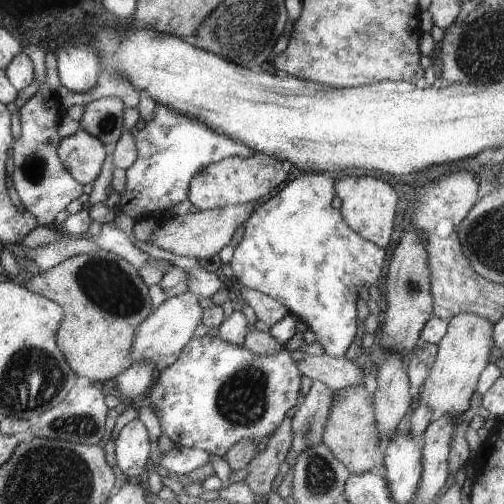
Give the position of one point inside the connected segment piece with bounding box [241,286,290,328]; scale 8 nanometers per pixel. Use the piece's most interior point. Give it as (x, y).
(270, 311)

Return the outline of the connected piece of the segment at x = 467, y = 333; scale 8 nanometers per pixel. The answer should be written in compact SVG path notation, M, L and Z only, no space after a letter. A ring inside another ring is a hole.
M461 313L449 320L445 338L438 344L438 355L429 378L418 393L425 400L435 417L454 414L461 417L475 403L477 384L487 364L493 362L494 324L475 313Z

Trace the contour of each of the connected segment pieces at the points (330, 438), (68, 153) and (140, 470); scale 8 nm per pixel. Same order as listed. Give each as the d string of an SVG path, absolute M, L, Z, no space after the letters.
M364 384L338 391L335 408L326 424L323 442L348 466L352 474L369 473L369 470L375 468L375 464L384 458L385 447L376 421L374 393Z
M80 128L60 142L58 155L65 168L84 185L96 181L109 149L102 140Z
M139 419L128 422L118 433L116 445L116 464L127 477L144 479L147 462L151 458L149 430Z

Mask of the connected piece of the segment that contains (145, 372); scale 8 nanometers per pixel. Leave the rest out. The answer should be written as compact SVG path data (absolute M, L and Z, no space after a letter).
M144 361L133 364L116 378L117 391L121 394L121 402L133 400L135 396L145 396L157 378L157 370Z

